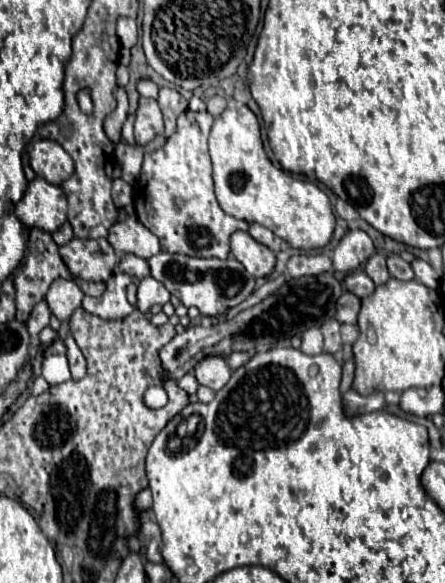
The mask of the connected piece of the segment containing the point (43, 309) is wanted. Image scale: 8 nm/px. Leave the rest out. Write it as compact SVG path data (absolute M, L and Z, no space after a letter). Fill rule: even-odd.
M42 301L42 303L38 303L38 305L32 309L32 313L30 313L28 321L26 321L26 327L28 327L28 331L30 331L30 337L32 337L32 345L34 345L34 347L40 345L38 333L48 325L48 321L50 321L50 309L48 309L48 305Z

